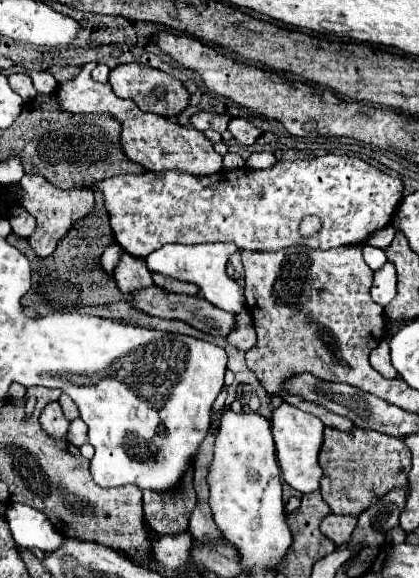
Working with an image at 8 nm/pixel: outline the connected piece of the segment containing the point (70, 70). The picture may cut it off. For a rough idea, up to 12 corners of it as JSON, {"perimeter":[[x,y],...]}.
{"perimeter":[[52,66],[48,71],[57,82],[71,80],[80,73],[77,66]]}

